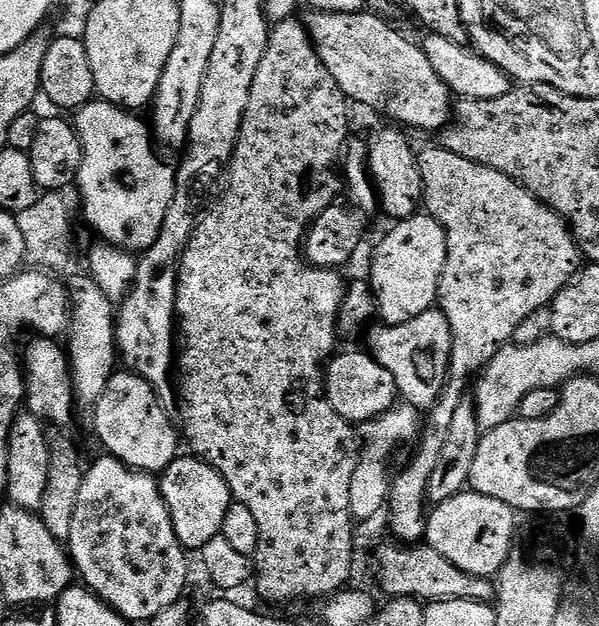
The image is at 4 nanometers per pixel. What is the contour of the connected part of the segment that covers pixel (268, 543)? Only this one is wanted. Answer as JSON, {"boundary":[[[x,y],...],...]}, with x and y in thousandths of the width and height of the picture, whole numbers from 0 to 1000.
{"boundary":[[[496,26],[479,30],[479,34],[466,34],[452,45],[451,61],[444,70],[441,81],[441,94],[434,94],[434,107],[427,107],[427,126],[421,126],[421,152],[414,158],[414,177],[407,177],[407,196],[401,203],[401,216],[394,228],[394,241],[387,248],[381,265],[381,294],[376,297],[374,307],[369,310],[367,319],[359,326],[357,332],[344,342],[331,356],[329,366],[324,367],[322,375],[309,398],[301,406],[297,419],[297,470],[294,471],[294,609],[301,620],[295,623],[294,634],[301,642],[301,653],[304,647],[304,679],[301,673],[301,685],[311,698],[317,703],[317,711],[326,725],[336,730],[339,736],[346,736],[354,746],[361,746],[361,752],[367,752],[367,759],[381,772],[384,780],[384,792],[396,805],[414,810],[414,816],[421,816],[422,826],[427,829],[427,837],[434,842],[434,867],[431,877],[424,882],[421,891],[421,915],[427,923],[431,922],[431,947],[444,960],[524,960],[551,954],[561,946],[566,946],[586,933],[584,914],[591,909],[591,843],[594,834],[591,824],[584,819],[584,799],[588,797],[588,759],[594,759],[594,746],[598,735],[604,732],[604,712],[601,709],[601,692],[586,674],[578,673],[568,663],[561,663],[561,657],[554,650],[549,636],[544,634],[544,599],[541,585],[549,578],[554,565],[559,562],[564,538],[568,540],[568,527],[564,524],[564,506],[571,502],[571,486],[578,476],[578,465],[581,460],[579,450],[571,450],[571,436],[561,430],[536,430],[526,423],[519,423],[508,409],[508,387],[511,383],[511,371],[518,364],[528,348],[536,343],[551,327],[559,326],[566,319],[564,307],[573,307],[574,289],[568,281],[568,252],[573,249],[574,240],[581,232],[581,220],[584,212],[584,181],[578,176],[581,169],[581,157],[574,152],[574,145],[568,145],[568,139],[561,133],[561,126],[554,126],[554,113],[548,113],[548,107],[541,107],[541,101],[534,94],[531,83],[524,80],[524,64],[518,61],[518,50],[509,38],[499,32]]]}

